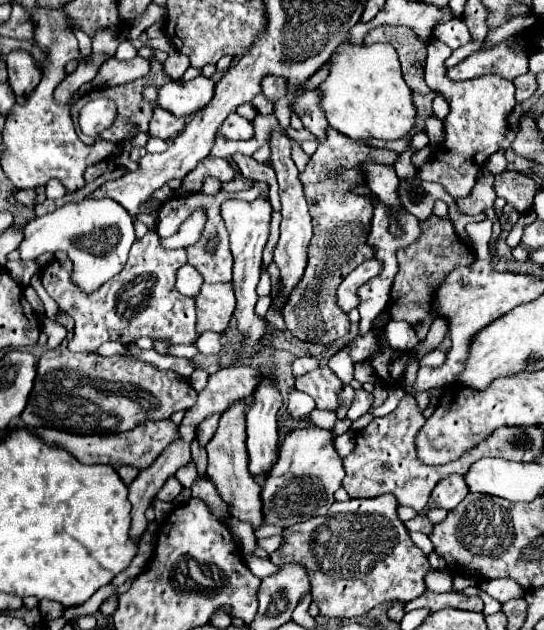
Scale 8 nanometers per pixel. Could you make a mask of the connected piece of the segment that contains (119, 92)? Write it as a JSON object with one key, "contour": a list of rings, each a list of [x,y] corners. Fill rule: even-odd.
{"contour":[[[153,59],[153,67],[151,67],[151,73],[147,75],[147,77],[141,77],[141,79],[135,79],[135,81],[131,81],[131,83],[125,83],[125,85],[117,85],[114,87],[107,87],[104,89],[97,89],[97,91],[91,91],[85,93],[85,95],[81,96],[73,107],[71,107],[71,117],[77,132],[79,135],[79,139],[83,141],[83,143],[87,143],[87,145],[93,145],[95,143],[95,139],[91,139],[91,137],[87,137],[87,135],[83,134],[78,125],[78,112],[81,108],[93,97],[106,97],[109,98],[115,103],[117,103],[117,109],[119,109],[119,117],[117,117],[117,121],[115,121],[115,127],[111,127],[111,129],[107,129],[103,135],[101,135],[101,139],[105,139],[105,141],[113,141],[113,143],[121,143],[121,141],[127,141],[129,137],[135,137],[137,133],[149,133],[149,119],[151,119],[151,115],[153,115],[153,109],[157,107],[157,101],[153,101],[153,103],[147,103],[145,101],[145,97],[143,97],[143,91],[147,89],[147,87],[163,87],[163,83],[169,83],[169,81],[173,81],[167,73],[165,73],[165,69],[163,69],[163,65],[157,61],[157,59]]]}

